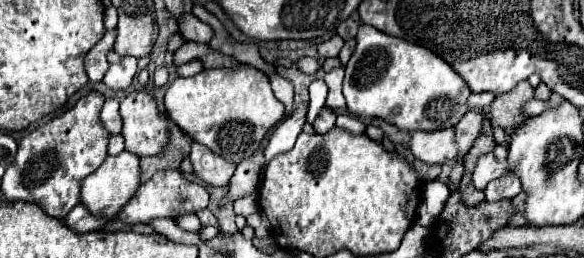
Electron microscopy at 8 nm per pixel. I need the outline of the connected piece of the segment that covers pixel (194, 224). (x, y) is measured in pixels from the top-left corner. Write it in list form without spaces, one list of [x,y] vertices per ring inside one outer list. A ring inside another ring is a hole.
[[[187,214],[187,216],[181,216],[181,218],[175,218],[175,222],[183,228],[183,230],[189,230],[189,232],[197,232],[201,228],[199,224],[199,218],[195,214]]]

